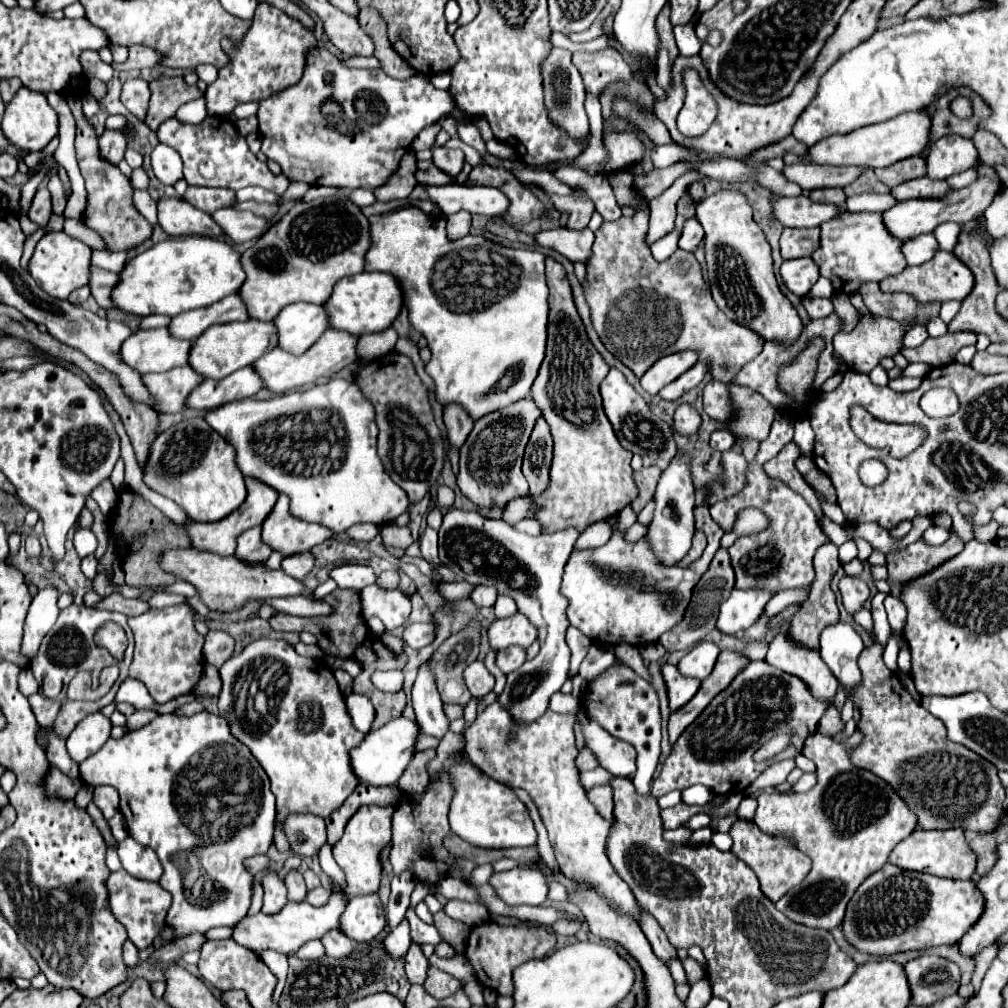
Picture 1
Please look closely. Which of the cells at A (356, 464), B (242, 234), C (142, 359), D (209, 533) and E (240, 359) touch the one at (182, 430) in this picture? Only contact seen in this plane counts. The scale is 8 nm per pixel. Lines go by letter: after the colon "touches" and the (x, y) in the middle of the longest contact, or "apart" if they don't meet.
A: touches (225, 439)
B: apart
C: apart
D: touches (231, 512)
E: apart

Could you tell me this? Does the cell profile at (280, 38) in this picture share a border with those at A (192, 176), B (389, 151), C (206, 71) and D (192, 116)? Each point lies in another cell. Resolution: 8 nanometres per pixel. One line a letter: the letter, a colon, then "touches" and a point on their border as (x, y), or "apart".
A: touches (218, 115)
B: touches (294, 83)
C: touches (216, 79)
D: touches (205, 104)

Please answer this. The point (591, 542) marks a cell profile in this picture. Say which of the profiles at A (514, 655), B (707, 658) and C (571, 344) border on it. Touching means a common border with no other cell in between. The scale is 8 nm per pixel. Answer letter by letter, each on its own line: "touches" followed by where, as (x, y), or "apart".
A: apart
B: apart
C: touches (593, 523)

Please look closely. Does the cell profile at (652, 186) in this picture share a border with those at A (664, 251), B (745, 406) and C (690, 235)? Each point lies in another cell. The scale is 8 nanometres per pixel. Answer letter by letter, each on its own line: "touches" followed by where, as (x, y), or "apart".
A: apart
B: touches (638, 190)
C: apart

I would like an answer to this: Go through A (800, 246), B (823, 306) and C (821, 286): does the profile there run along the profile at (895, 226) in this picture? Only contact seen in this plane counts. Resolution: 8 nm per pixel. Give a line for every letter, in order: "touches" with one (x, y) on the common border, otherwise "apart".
A: apart
B: apart
C: apart

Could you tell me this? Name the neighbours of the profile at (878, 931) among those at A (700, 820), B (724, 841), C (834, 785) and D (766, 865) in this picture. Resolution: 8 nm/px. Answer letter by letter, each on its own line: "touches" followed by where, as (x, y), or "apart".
A: apart
B: apart
C: touches (857, 888)
D: apart

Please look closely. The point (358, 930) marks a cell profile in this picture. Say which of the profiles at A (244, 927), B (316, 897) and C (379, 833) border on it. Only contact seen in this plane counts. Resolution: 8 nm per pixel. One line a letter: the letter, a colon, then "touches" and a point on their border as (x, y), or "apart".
A: touches (341, 916)
B: apart
C: touches (363, 894)

